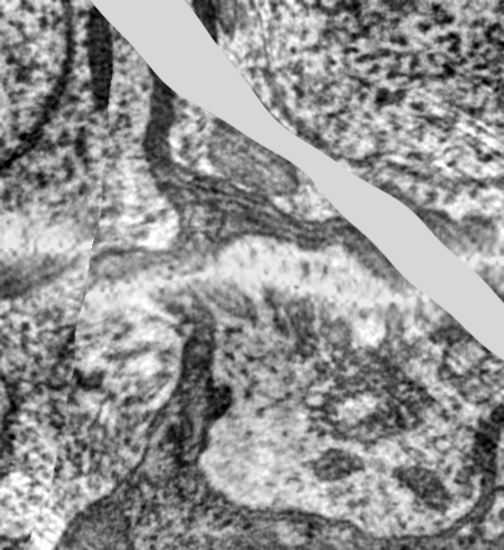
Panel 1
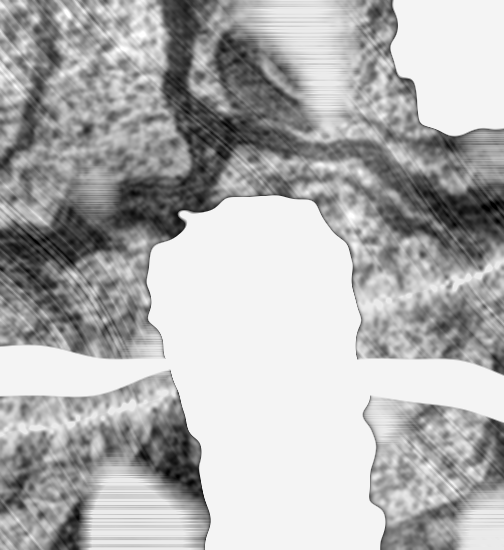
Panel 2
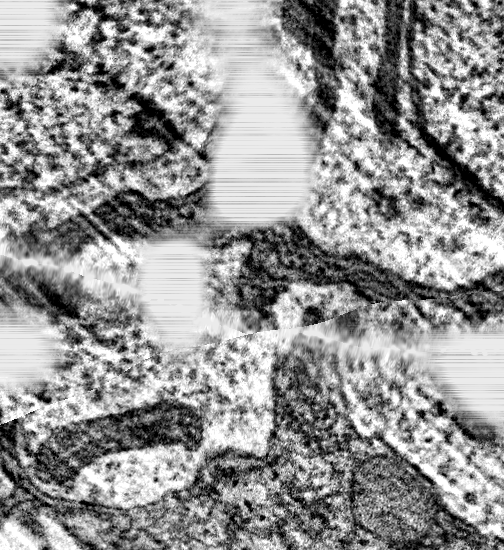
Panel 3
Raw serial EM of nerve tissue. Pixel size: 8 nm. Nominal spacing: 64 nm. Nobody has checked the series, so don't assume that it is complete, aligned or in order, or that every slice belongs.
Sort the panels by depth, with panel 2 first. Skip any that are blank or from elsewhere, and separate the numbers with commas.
2, 1, 3

